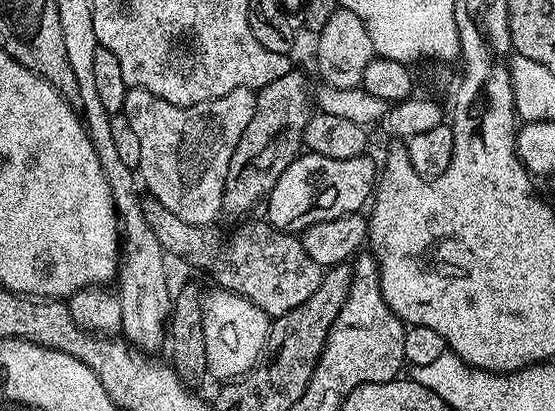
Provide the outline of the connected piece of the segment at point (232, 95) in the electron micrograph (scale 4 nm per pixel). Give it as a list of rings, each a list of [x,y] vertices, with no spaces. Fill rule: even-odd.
[[[137,87],[128,88],[126,93],[126,101],[124,102],[123,114],[130,121],[130,126],[134,128],[134,134],[138,136],[138,141],[142,148],[142,161],[138,168],[139,178],[148,186],[147,194],[151,198],[156,199],[162,205],[166,205],[166,209],[170,209],[170,213],[174,213],[174,217],[182,217],[184,223],[190,225],[198,225],[199,227],[207,227],[215,224],[216,218],[221,218],[224,210],[224,186],[226,185],[226,169],[230,165],[230,157],[234,157],[234,149],[238,145],[238,141],[242,141],[242,133],[246,133],[246,125],[250,125],[250,117],[254,117],[254,105],[256,104],[256,91],[251,87],[243,87],[242,89],[234,89],[230,93],[226,93],[226,97],[218,97],[210,101],[202,101],[198,105],[190,105],[189,107],[179,107],[170,101],[162,101],[162,97],[154,97],[154,93],[150,93],[146,89],[138,89]]]

